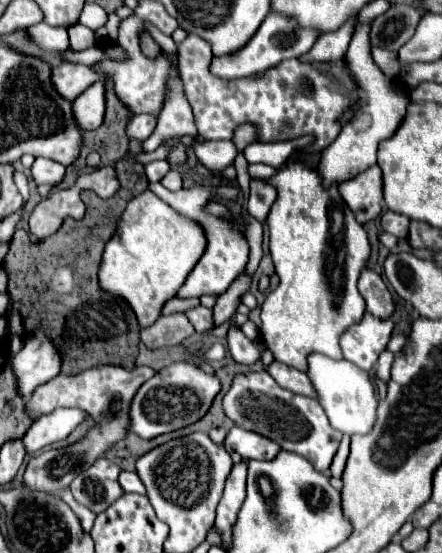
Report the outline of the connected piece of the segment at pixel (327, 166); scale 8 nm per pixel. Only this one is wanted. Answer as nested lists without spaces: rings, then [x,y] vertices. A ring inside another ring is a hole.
[[[366,22],[360,26],[360,30],[354,32],[350,48],[346,52],[350,70],[352,70],[352,74],[356,74],[356,80],[360,82],[360,88],[364,90],[364,96],[368,96],[368,98],[364,98],[364,106],[360,106],[356,110],[352,120],[338,134],[338,138],[322,152],[322,158],[320,158],[320,164],[316,170],[322,176],[324,188],[328,188],[332,184],[342,184],[342,182],[354,178],[356,174],[364,172],[366,168],[374,166],[378,144],[382,140],[390,138],[398,130],[398,126],[402,124],[402,120],[406,116],[406,106],[410,104],[410,98],[400,92],[394,92],[390,82],[386,80],[386,76],[380,74],[380,70],[376,70],[376,64],[372,64],[370,46],[368,46],[370,26],[372,26],[372,22]]]

